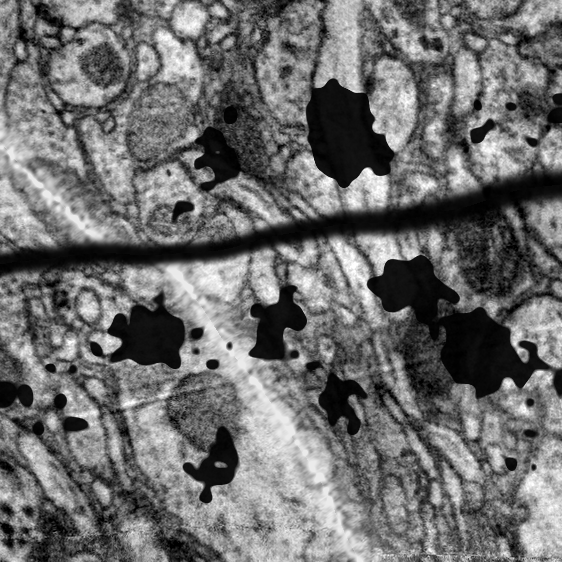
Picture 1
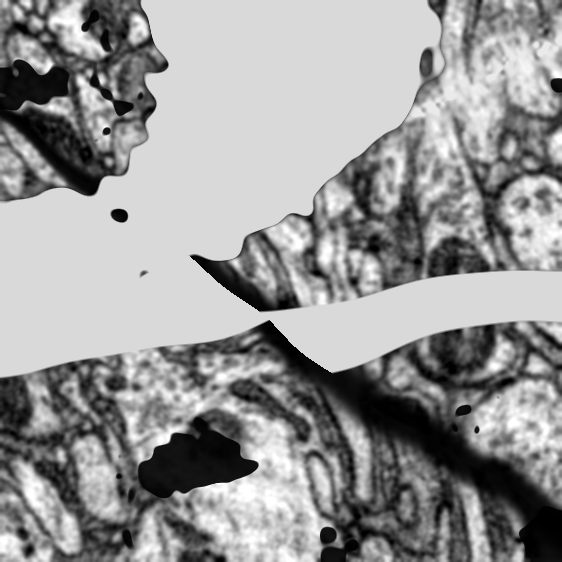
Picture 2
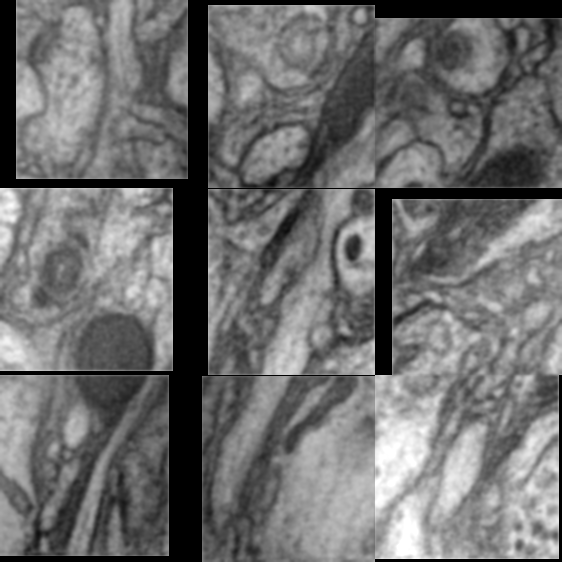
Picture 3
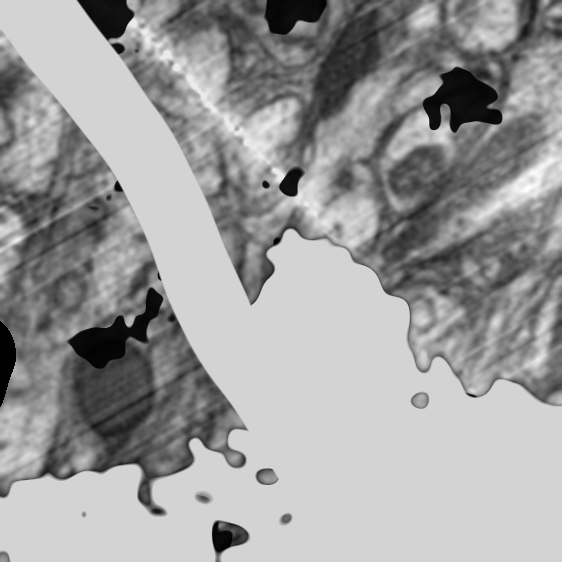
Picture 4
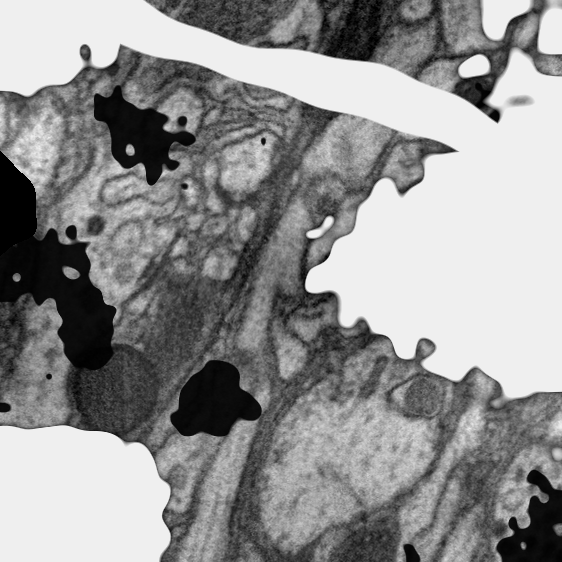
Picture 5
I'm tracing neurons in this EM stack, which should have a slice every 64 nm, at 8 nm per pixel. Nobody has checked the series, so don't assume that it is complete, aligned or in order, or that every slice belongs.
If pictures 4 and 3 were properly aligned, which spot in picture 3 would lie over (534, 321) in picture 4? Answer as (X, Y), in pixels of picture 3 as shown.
(548, 349)

